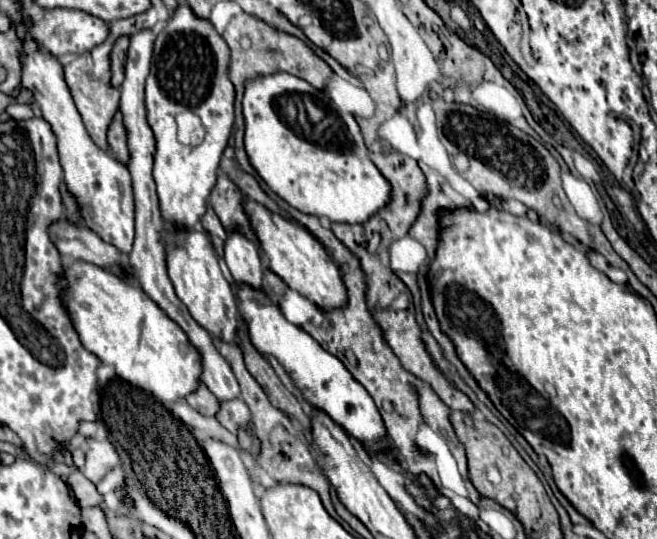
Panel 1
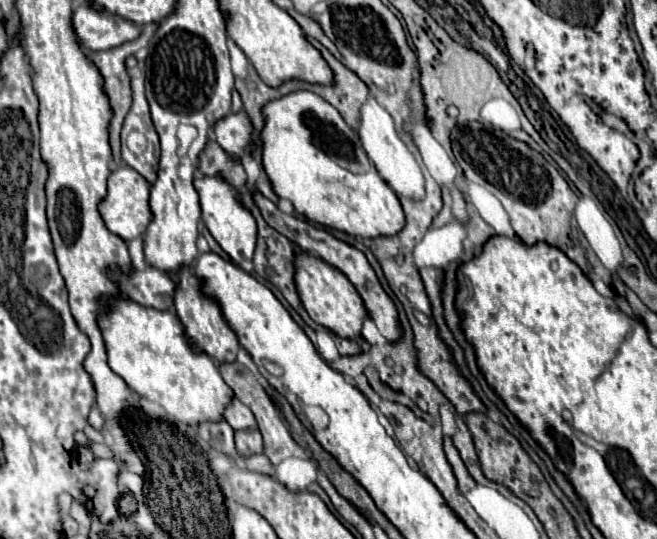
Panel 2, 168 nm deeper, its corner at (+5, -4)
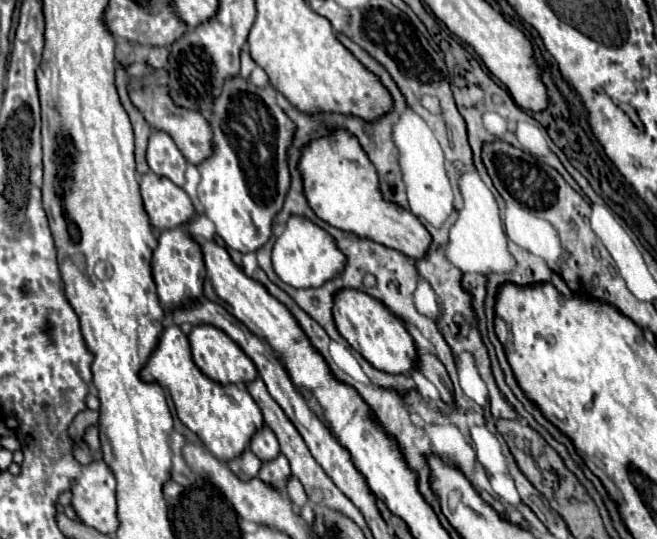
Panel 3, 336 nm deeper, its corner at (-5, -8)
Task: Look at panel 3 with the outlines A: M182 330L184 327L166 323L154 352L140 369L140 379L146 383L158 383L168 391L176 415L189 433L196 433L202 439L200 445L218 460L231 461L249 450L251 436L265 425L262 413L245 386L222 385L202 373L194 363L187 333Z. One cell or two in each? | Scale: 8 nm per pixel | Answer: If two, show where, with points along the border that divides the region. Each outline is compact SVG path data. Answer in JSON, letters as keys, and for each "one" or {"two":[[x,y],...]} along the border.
{"A":"one"}

